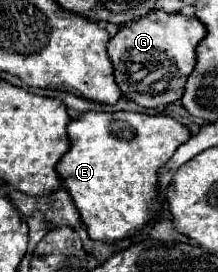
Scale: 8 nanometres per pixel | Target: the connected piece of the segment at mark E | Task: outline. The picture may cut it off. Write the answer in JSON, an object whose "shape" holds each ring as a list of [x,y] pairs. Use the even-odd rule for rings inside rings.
{"shape":[[[83,112],[67,126],[71,148],[61,156],[57,170],[63,186],[69,190],[75,206],[87,226],[91,240],[115,244],[143,232],[145,226],[155,226],[163,218],[163,202],[159,196],[159,168],[175,154],[175,150],[191,138],[187,126],[171,116],[149,116],[137,112]]]}

